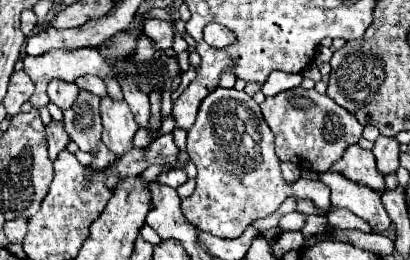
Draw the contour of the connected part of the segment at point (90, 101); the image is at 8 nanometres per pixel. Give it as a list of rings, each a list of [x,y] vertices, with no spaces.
[[[80,89],[80,95],[76,103],[64,111],[64,127],[70,135],[70,139],[82,149],[82,151],[98,151],[96,159],[90,163],[96,171],[106,169],[116,161],[116,155],[112,155],[100,141],[102,133],[102,119],[100,119],[100,97]]]

